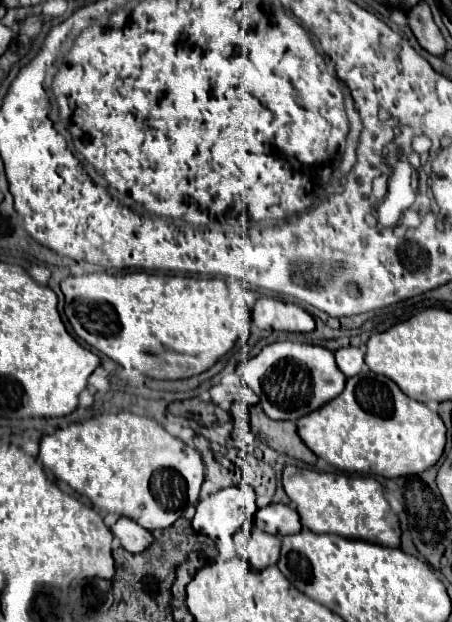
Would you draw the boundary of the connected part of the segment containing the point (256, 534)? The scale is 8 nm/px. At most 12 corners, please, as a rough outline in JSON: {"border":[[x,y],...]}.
{"border":[[253,526],[243,558],[257,570],[277,564],[281,538]]}

